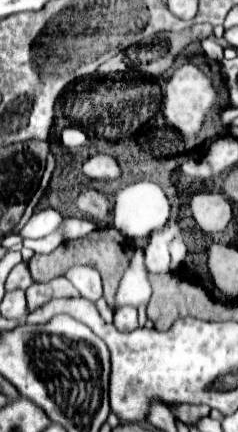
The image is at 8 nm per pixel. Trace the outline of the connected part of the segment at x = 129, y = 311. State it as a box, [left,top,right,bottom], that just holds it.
[114,307,138,331]

